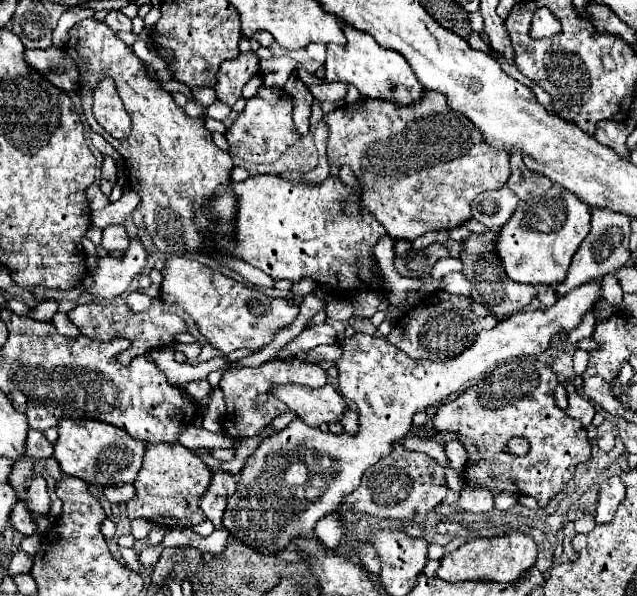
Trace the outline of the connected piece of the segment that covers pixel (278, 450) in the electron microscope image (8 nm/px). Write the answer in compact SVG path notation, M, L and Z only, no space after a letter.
M602 281L584 283L558 297L552 307L536 311L526 309L498 321L496 327L488 331L480 331L470 349L442 363L410 359L394 345L388 345L384 337L356 333L340 341L340 347L342 343L344 347L336 361L338 389L358 409L360 433L356 437L348 433L322 433L316 427L308 427L298 417L280 433L264 439L248 457L240 471L236 491L228 497L222 517L224 529L240 543L270 557L288 549L292 539L310 537L314 523L340 507L342 499L360 485L364 471L376 465L380 457L388 455L392 443L402 441L410 433L412 415L416 411L426 411L428 407L442 403L502 361L540 355L548 349L552 335L576 329L600 299Z

